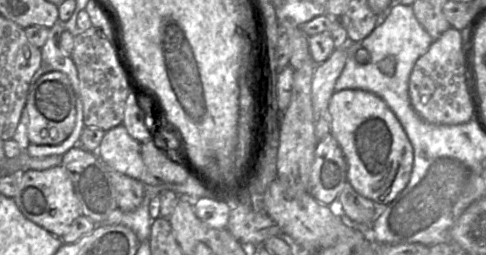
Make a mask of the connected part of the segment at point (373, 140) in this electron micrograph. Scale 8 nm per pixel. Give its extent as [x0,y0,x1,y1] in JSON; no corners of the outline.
[329,89,414,205]

